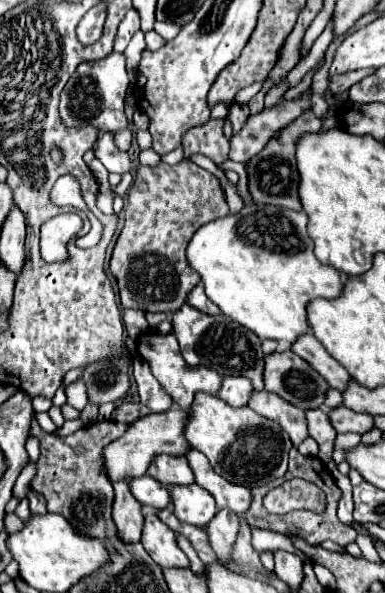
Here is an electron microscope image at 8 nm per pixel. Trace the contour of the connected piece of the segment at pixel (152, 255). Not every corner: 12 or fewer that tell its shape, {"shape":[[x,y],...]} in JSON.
{"shape":[[225,120],[183,134],[177,166],[139,164],[109,270],[123,308],[167,312],[201,280],[193,232],[229,212]]}

